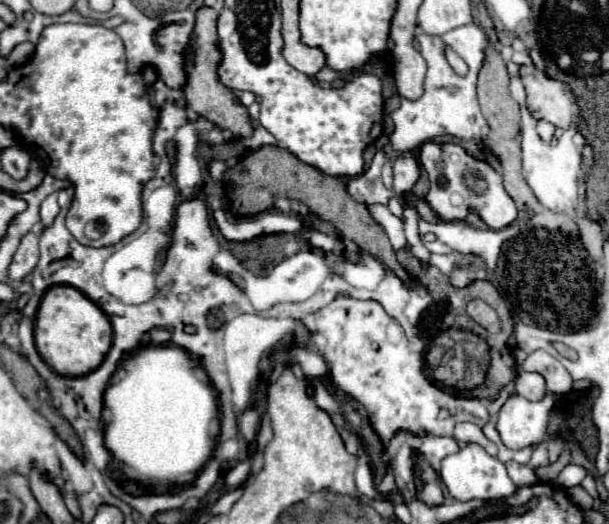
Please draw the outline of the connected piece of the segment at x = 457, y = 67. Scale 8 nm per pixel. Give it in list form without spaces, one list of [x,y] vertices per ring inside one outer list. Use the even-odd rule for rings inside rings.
[[[446,50],[446,60],[448,60],[448,64],[452,66],[452,70],[456,72],[456,74],[460,74],[460,76],[464,76],[466,72],[468,72],[468,66],[466,66],[466,62],[454,52],[454,50]]]

